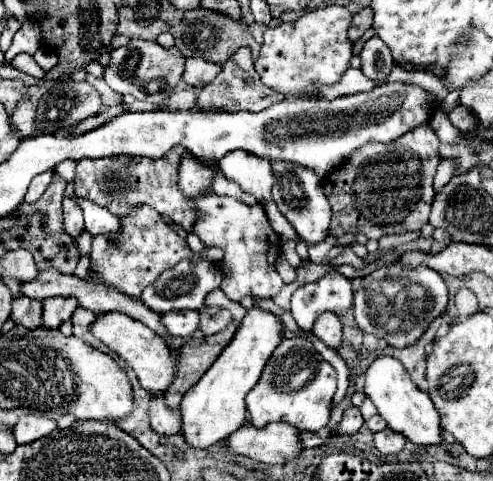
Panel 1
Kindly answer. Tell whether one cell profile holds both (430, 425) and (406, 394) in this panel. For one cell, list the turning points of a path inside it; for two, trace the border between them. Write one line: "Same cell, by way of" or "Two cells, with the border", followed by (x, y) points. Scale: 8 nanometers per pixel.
Same cell, by way of (420, 416)

